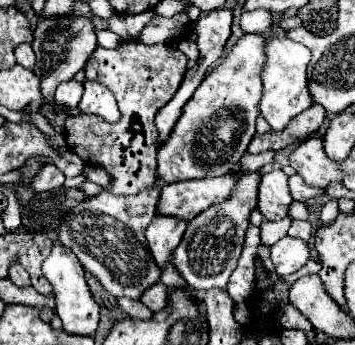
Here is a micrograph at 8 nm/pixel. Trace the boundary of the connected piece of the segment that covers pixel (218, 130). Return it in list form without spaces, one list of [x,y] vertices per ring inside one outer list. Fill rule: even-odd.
[[[244,34],[228,56],[210,70],[194,96],[186,102],[182,116],[172,128],[170,136],[158,146],[158,178],[164,184],[194,180],[194,178],[216,178],[234,170],[246,152],[250,140],[254,138],[256,118],[260,116],[260,98],[262,98],[262,78],[260,72],[266,64],[266,36],[262,34]]]

